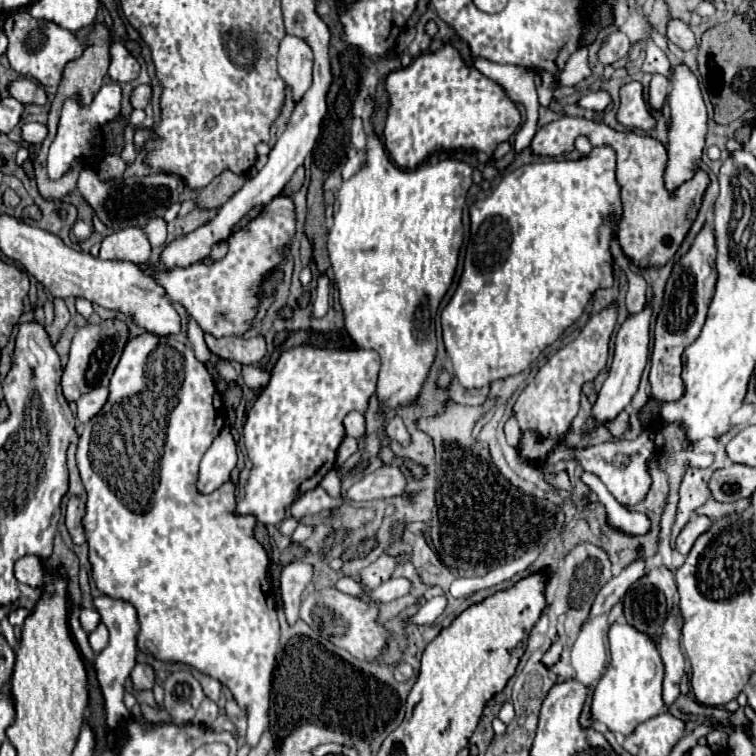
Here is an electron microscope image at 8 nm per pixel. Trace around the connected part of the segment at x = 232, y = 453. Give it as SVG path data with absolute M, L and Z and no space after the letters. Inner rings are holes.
M217 436L207 454L201 460L197 478L197 492L211 494L229 480L231 470L237 464L237 450L233 436Z

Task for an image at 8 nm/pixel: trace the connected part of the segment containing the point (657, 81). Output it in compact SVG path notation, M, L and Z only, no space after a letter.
M653 74L649 84L649 100L647 100L651 110L661 110L667 94L669 94L669 80L661 74Z

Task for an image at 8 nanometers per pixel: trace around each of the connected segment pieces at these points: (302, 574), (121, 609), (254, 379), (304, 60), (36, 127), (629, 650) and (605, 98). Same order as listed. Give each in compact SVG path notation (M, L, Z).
M291 562L281 572L281 594L283 594L283 610L287 624L293 626L299 618L299 604L301 604L301 592L307 588L307 584L313 578L313 568L309 564Z
M99 596L99 598L95 598L95 606L101 614L103 624L109 628L109 646L101 654L97 654L95 670L97 670L97 678L101 684L103 696L105 696L106 726L114 731L119 729L118 726L124 726L127 723L127 718L129 718L129 710L123 704L123 684L135 666L139 620L137 620L135 608L125 600Z
M244 365L243 366L243 382L245 386L253 388L253 390L261 390L267 382L269 382L270 373L266 368L259 368L253 365Z
M287 34L279 44L277 64L279 64L279 76L291 90L293 102L301 102L313 82L311 80L311 66L313 66L311 48L301 38Z
M25 122L25 124L21 126L21 138L23 138L27 144L41 144L45 136L47 136L45 124Z
M615 622L609 628L609 652L611 662L601 676L593 694L593 718L603 722L615 734L631 734L631 730L665 710L661 698L663 684L663 660L657 650L655 640L647 632L639 632L631 624Z
M597 90L597 92L583 94L583 96L577 100L577 106L579 106L579 108L595 110L595 112L603 112L609 104L611 104L611 96L609 96L605 90Z

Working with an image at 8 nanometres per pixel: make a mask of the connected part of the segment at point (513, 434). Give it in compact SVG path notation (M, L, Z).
M511 416L505 422L505 438L507 438L507 444L511 444L513 448L515 448L515 442L519 442L519 424L517 424L515 416Z

